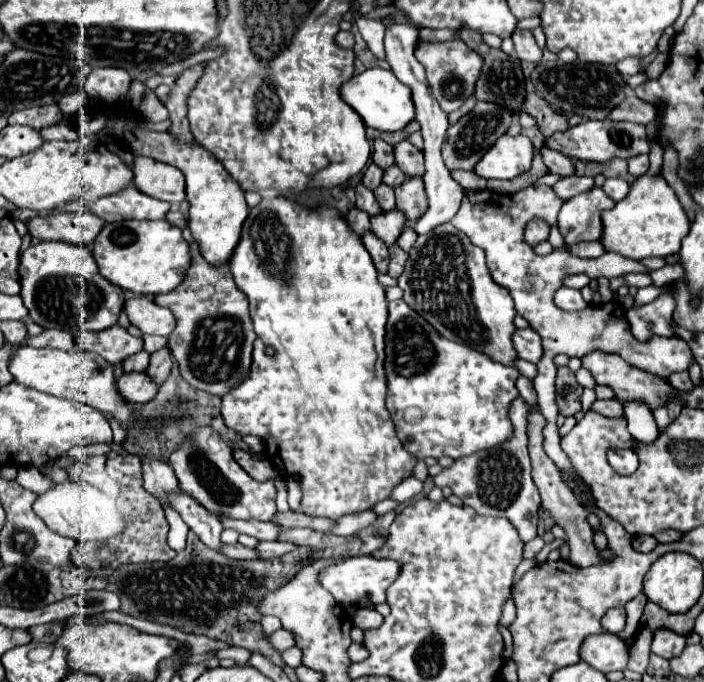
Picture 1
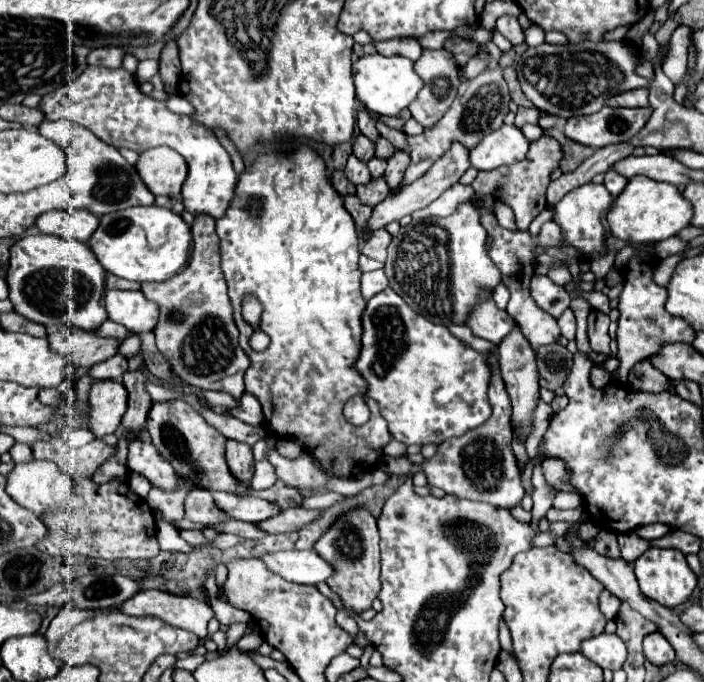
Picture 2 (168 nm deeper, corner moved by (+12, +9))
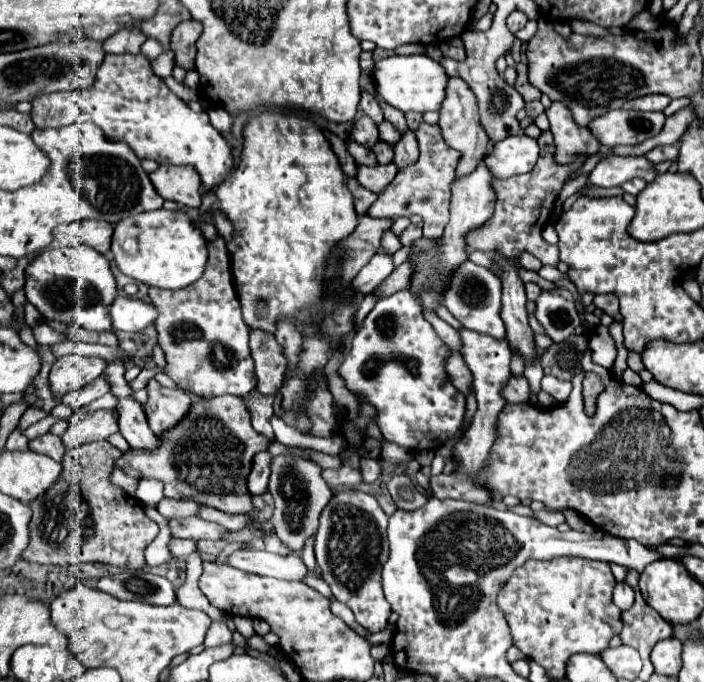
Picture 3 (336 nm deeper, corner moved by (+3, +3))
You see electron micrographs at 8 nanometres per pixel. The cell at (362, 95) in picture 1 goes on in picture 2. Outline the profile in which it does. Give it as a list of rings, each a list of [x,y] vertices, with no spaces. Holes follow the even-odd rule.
[[[370,54],[362,56],[352,64],[352,74],[354,74],[354,84],[356,84],[356,96],[358,100],[374,114],[382,116],[396,116],[400,110],[408,108],[418,92],[422,90],[424,82],[420,76],[414,72],[414,62],[404,58],[404,56],[382,56],[382,54]]]

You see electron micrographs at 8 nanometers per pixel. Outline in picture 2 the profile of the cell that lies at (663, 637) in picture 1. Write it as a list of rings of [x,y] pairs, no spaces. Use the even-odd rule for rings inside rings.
[[[652,632],[644,638],[644,656],[656,666],[676,660],[674,648],[668,644],[668,640],[660,632]]]

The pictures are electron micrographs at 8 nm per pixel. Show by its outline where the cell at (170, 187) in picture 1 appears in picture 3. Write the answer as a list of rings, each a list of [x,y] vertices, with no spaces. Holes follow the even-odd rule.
[[[161,164],[157,170],[149,174],[157,194],[163,200],[173,200],[191,208],[199,208],[201,204],[201,180],[193,166],[165,166]]]

